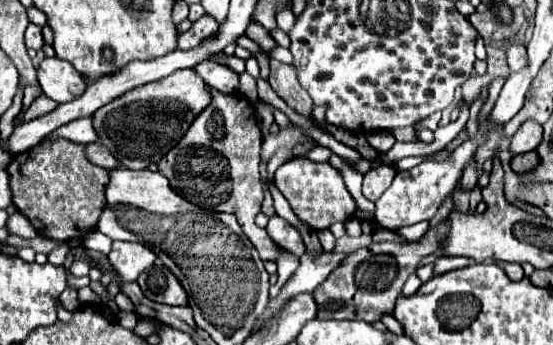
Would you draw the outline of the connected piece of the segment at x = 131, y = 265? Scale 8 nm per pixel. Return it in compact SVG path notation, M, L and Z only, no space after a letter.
M114 241L108 261L112 263L112 267L120 273L120 277L124 281L136 281L142 271L146 271L154 265L156 255L142 243Z

